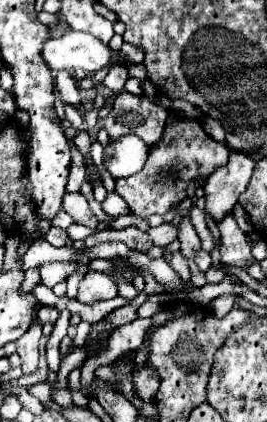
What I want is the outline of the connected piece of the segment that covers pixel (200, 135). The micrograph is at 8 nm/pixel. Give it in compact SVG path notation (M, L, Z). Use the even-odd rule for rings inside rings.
M171 115L167 119L163 139L151 147L145 167L131 177L123 177L123 179L115 181L117 193L125 199L131 213L135 213L141 219L149 219L149 215L155 215L155 213L165 215L169 211L169 203L171 205L177 203L175 201L177 199L177 183L181 183L181 179L195 181L197 185L201 185L203 179L207 179L217 167L227 165L227 157L229 157L227 145L211 139L203 131L199 121Z

